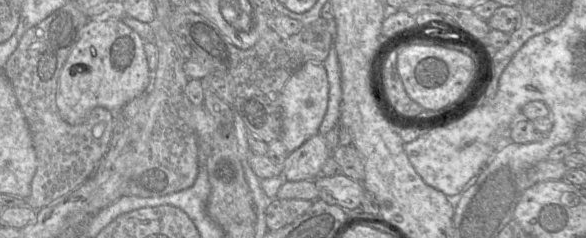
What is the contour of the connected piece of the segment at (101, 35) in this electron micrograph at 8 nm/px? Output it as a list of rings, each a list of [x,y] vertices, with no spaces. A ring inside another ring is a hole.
[[[120,18],[89,19],[60,72],[56,105],[62,119],[75,125],[95,107],[115,111],[142,94],[153,75],[144,43],[144,39]],[[76,64],[82,66],[82,70],[72,74],[71,69]]]

